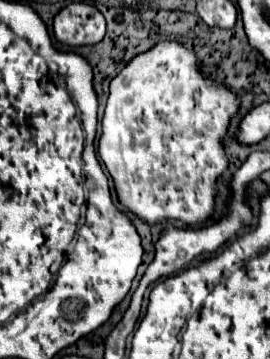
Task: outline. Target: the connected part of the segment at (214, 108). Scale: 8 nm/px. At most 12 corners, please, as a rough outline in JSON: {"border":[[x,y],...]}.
{"border":[[162,40],[110,82],[98,154],[146,224],[204,224],[240,96]]}

